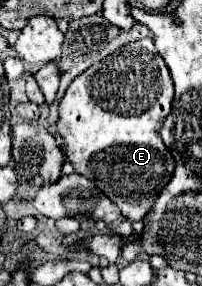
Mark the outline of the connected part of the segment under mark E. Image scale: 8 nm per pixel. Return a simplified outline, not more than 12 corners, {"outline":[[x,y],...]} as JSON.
{"outline":[[153,38],[71,82],[67,160],[131,222],[173,178]]}

